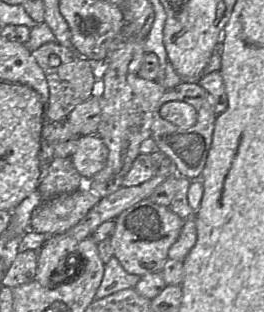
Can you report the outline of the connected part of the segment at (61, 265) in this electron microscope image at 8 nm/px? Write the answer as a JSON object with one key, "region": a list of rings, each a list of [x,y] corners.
{"region":[[[64,234],[49,236],[38,250],[35,280],[45,288],[52,288],[54,280],[67,280],[73,273],[68,261],[75,259],[78,262],[75,253],[78,243]]]}

